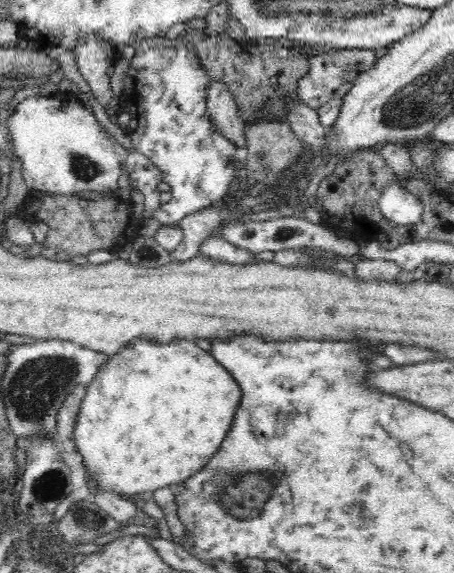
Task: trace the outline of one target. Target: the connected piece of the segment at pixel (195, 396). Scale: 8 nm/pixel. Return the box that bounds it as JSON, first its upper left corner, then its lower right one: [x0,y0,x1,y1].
[73,338,242,495]

